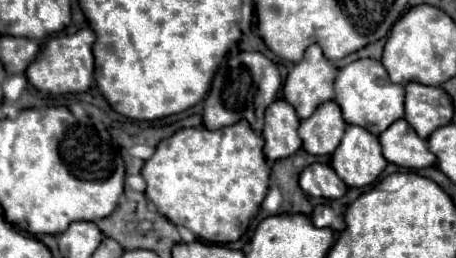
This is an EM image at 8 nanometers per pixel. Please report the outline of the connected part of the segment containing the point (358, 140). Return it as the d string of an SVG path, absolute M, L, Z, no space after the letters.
M349 125L343 141L333 153L331 167L349 187L367 187L377 181L387 161L381 153L377 135L363 127Z

